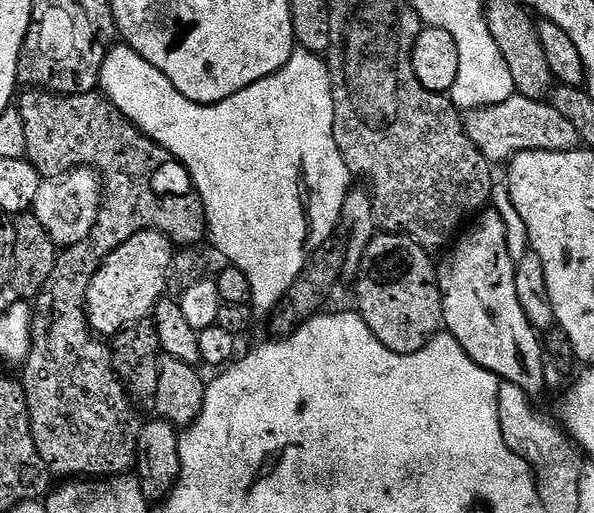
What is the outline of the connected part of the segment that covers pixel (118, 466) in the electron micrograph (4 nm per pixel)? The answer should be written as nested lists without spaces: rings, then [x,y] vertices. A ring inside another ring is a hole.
[[[28,88],[19,95],[18,109],[26,124],[26,157],[44,178],[56,178],[65,170],[73,168],[91,168],[99,173],[102,183],[98,220],[90,236],[67,247],[57,257],[50,280],[46,280],[34,299],[32,347],[22,373],[34,444],[42,460],[46,460],[48,473],[57,479],[99,480],[124,476],[136,465],[142,429],[141,415],[134,409],[124,383],[116,374],[109,343],[93,334],[88,326],[88,285],[110,252],[143,230],[156,230],[165,234],[180,248],[192,248],[200,244],[196,242],[205,241],[208,224],[204,220],[204,205],[192,177],[188,175],[188,169],[181,162],[167,160],[149,176],[148,182],[140,182],[140,130],[122,112],[118,112],[115,104],[109,102],[103,93],[54,94],[50,90]]]

